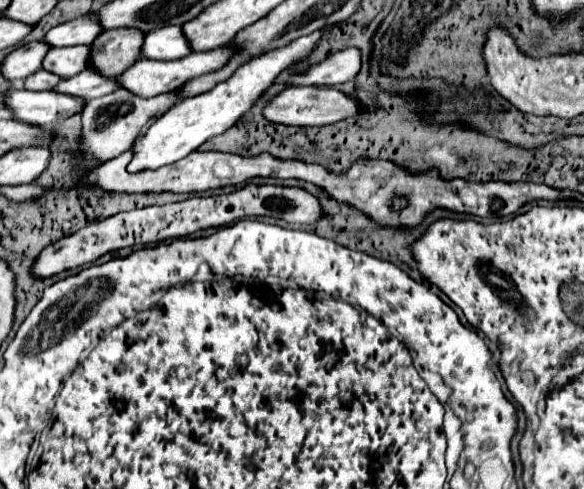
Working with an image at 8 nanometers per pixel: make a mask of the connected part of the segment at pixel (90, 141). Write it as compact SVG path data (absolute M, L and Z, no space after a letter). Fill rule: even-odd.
M118 89L116 93L110 93L106 97L98 97L86 103L82 111L82 163L88 163L92 157L102 163L118 157L120 153L128 151L132 147L132 141L140 135L142 127L150 121L166 113L172 105L180 101L180 89L174 89L172 93L162 93L156 97L136 97L134 93L128 93L126 89Z

